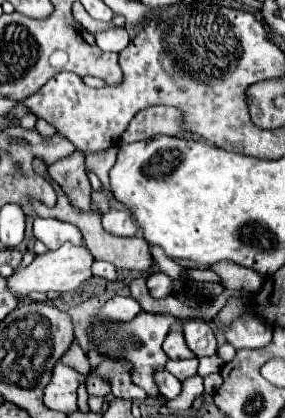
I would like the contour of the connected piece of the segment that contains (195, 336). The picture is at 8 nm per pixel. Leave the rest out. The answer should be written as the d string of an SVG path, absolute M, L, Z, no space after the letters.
M189 320L187 324L183 324L183 334L185 334L187 346L195 352L197 358L217 354L215 334L205 320Z

